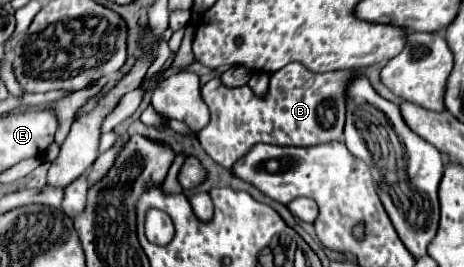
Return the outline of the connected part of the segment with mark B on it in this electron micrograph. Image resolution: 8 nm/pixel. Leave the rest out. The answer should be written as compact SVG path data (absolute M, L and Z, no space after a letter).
M290 63L290 67L272 75L270 91L264 97L254 95L248 85L230 89L214 77L202 87L202 97L210 109L210 123L198 131L198 141L202 149L226 169L246 157L246 151L258 143L310 147L326 141L342 141L346 123L346 87L350 79L354 79L354 73L356 69L310 75L300 63Z

